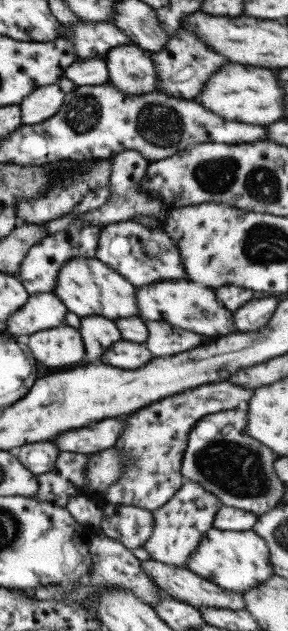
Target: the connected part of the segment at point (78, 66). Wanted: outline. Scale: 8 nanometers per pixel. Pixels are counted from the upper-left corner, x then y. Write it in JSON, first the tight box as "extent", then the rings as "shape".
{"extent":[63,57,109,87],"shape":[[[88,57],[74,61],[63,74],[76,87],[98,86],[109,82],[109,72],[103,57]]]}

